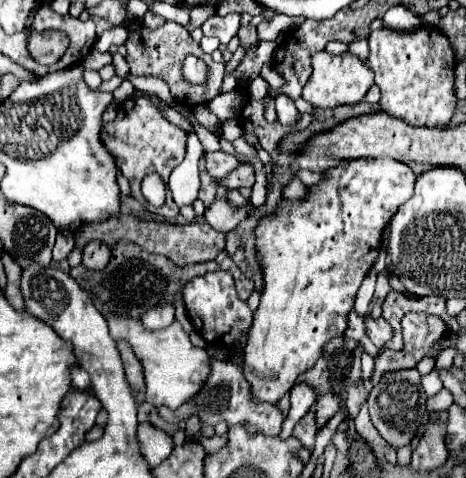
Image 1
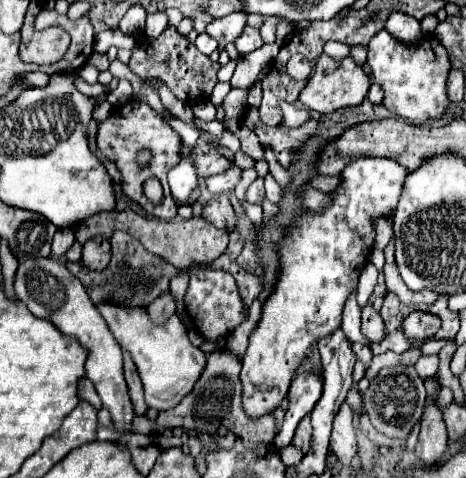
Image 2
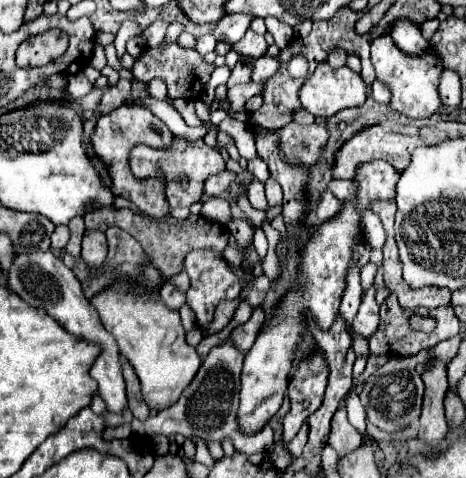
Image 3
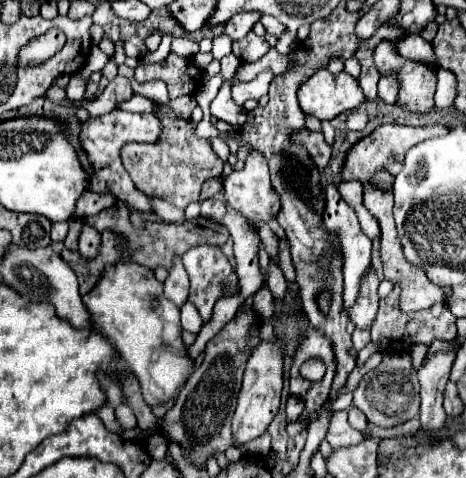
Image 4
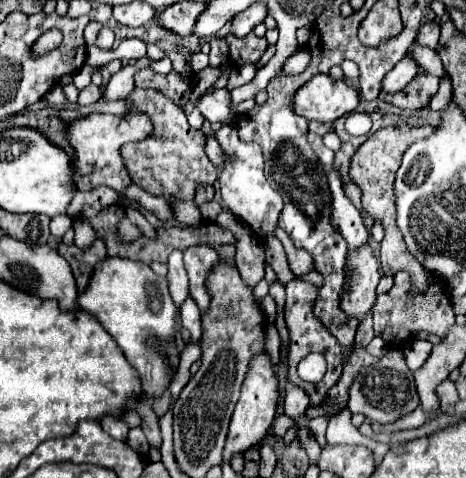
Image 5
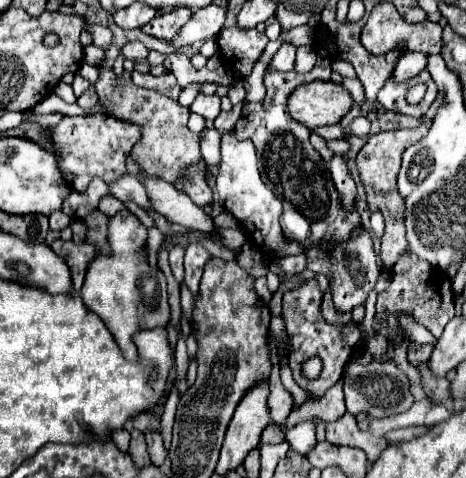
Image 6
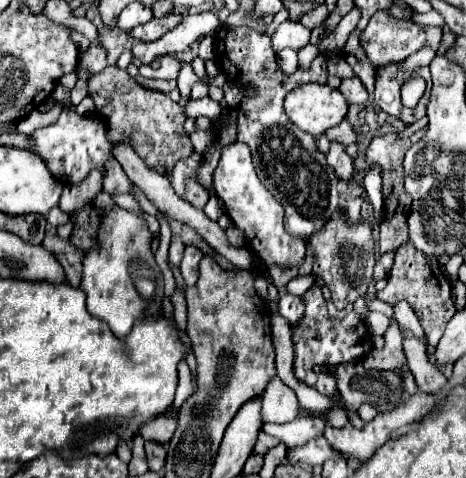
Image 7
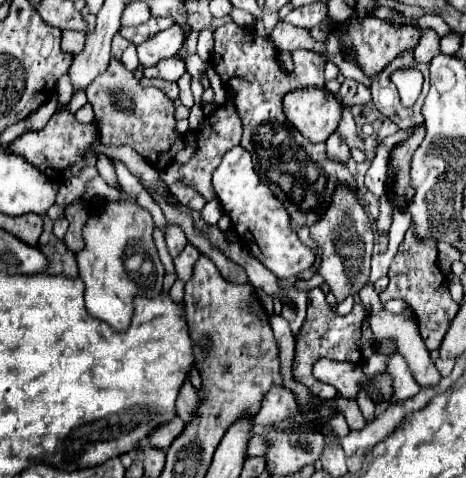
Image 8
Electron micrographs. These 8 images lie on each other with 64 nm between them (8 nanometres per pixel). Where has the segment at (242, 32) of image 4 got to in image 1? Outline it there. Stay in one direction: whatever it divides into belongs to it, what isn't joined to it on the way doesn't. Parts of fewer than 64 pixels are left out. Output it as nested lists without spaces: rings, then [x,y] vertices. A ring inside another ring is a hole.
[[[216,14],[202,24],[204,36],[214,36],[222,44],[228,44],[232,40],[232,36],[238,32],[238,28],[240,28],[240,16],[238,14],[228,14],[228,16]]]

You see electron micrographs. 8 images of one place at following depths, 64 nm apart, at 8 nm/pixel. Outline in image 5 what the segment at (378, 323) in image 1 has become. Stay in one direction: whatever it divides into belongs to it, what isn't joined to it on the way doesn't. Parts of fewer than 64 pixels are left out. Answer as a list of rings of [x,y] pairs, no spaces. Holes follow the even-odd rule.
[[[368,246],[358,250],[348,260],[346,274],[350,274],[352,278],[352,288],[350,288],[350,294],[344,292],[340,306],[348,316],[354,316],[360,322],[366,318],[368,312],[372,312],[376,304],[376,286],[380,280],[376,258],[372,256]]]

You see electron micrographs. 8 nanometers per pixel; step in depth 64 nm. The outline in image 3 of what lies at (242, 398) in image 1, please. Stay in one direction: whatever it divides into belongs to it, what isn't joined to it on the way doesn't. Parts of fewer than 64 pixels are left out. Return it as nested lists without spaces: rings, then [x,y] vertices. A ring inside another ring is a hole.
[[[224,340],[224,344],[210,350],[210,354],[204,358],[200,372],[192,380],[190,388],[184,390],[180,400],[156,416],[150,416],[146,422],[134,420],[132,422],[132,434],[142,436],[148,434],[164,434],[174,436],[182,434],[186,438],[200,438],[202,442],[222,442],[222,438],[232,438],[234,448],[244,454],[258,454],[268,450],[274,444],[274,432],[272,428],[260,428],[256,434],[244,434],[238,424],[238,392],[240,392],[240,370],[242,370],[244,354],[238,352],[232,344],[232,340]]]

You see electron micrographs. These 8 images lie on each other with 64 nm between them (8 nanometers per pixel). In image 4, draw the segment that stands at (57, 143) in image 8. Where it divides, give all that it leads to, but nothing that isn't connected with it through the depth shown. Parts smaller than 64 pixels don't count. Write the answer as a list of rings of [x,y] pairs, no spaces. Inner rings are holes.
[[[116,108],[110,114],[104,114],[104,116],[98,116],[98,118],[88,118],[82,124],[80,142],[82,142],[82,148],[86,150],[86,154],[90,156],[92,164],[96,168],[96,174],[90,176],[90,190],[92,192],[108,192],[108,194],[116,196],[116,200],[134,206],[142,214],[154,214],[152,198],[148,194],[140,192],[134,186],[126,168],[122,166],[120,150],[122,150],[122,146],[126,146],[130,142],[150,142],[150,144],[154,144],[156,140],[160,140],[160,134],[162,134],[162,122],[154,114],[124,112],[124,110]]]

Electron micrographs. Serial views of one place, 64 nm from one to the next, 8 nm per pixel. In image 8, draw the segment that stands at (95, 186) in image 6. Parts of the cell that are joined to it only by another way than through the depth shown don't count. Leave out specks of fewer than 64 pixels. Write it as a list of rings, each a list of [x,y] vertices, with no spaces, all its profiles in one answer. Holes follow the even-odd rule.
[[[86,168],[84,172],[80,172],[80,176],[72,176],[70,180],[66,180],[62,186],[60,186],[60,192],[58,192],[58,198],[56,198],[56,204],[66,208],[70,206],[72,202],[80,200],[84,194],[86,194],[86,186],[92,178],[98,176],[98,170],[96,168]]]

